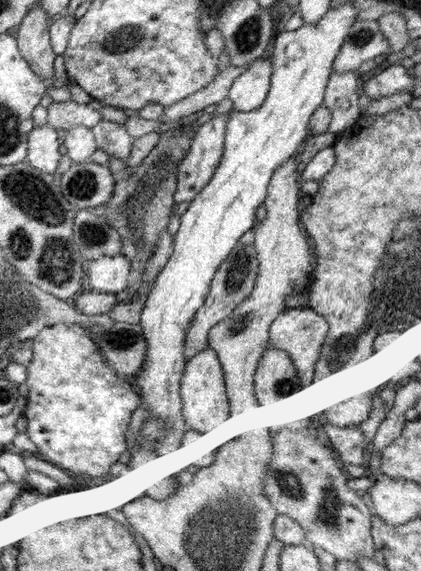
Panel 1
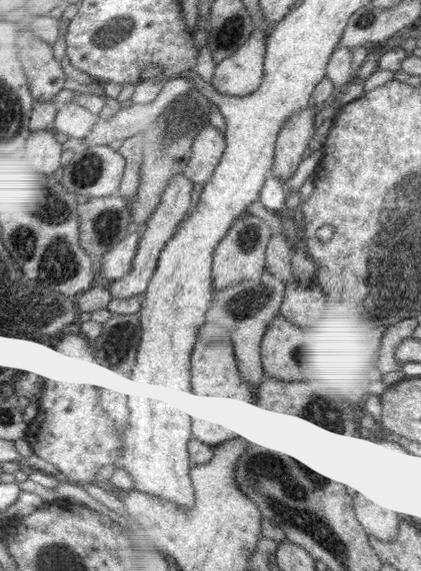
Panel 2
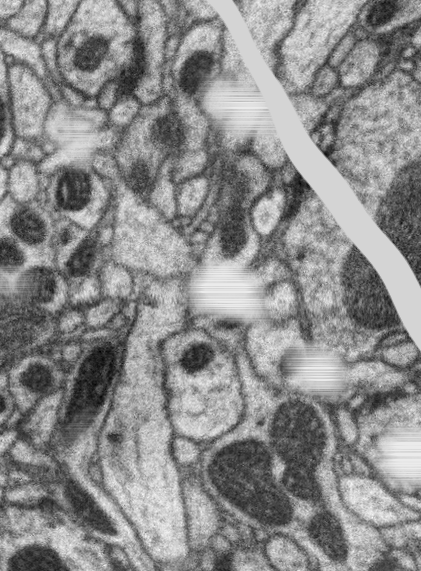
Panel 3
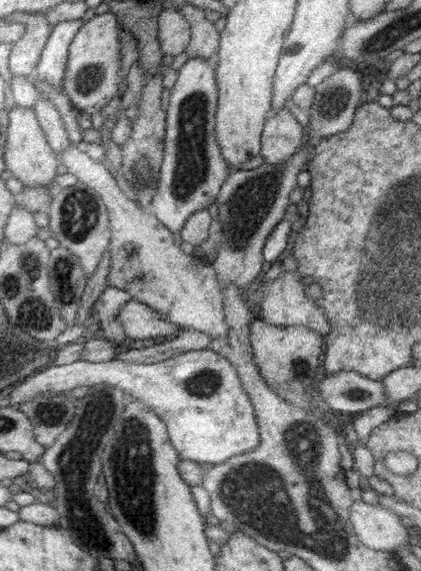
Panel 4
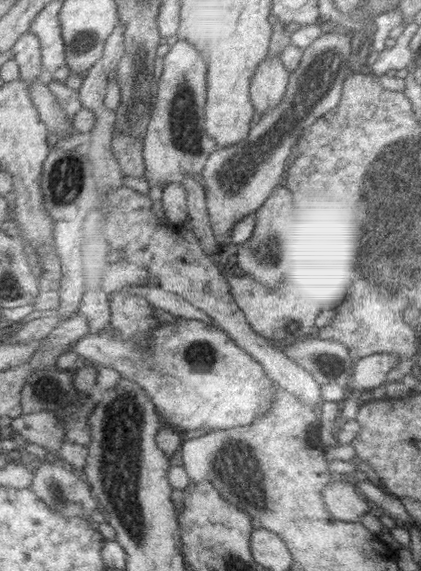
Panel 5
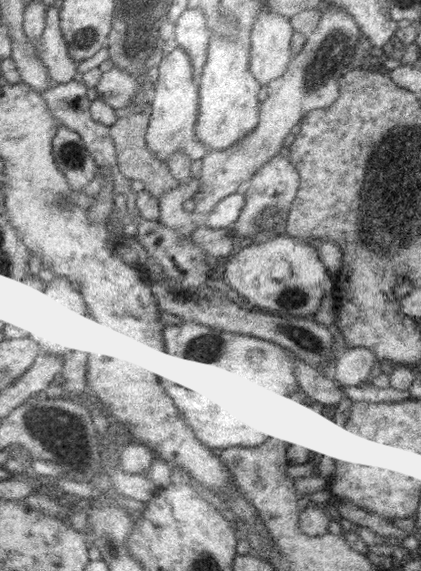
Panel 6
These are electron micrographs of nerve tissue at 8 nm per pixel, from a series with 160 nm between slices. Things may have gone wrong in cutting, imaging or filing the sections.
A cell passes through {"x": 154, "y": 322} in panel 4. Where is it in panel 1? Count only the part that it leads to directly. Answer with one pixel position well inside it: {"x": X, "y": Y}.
{"x": 110, "y": 276}

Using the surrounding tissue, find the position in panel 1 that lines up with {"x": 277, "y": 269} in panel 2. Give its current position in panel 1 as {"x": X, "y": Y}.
{"x": 264, "y": 284}

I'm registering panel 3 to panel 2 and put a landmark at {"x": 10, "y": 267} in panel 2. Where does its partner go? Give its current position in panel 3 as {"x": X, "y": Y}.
{"x": 1, "y": 280}

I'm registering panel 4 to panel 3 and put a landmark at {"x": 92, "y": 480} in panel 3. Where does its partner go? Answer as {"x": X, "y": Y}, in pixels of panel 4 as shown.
{"x": 114, "y": 502}

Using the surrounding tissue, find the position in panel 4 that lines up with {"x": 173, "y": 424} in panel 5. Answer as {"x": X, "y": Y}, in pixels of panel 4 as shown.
{"x": 177, "y": 456}

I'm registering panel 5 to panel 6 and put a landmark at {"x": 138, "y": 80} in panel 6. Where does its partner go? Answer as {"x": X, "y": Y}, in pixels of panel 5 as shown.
{"x": 139, "y": 83}

